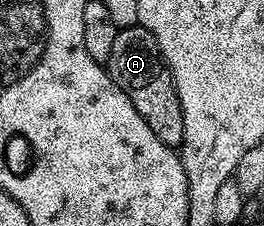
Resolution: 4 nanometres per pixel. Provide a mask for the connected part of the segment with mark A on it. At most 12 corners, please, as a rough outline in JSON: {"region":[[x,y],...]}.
{"region":[[122,27],[105,66],[172,148],[185,116],[153,32]]}

